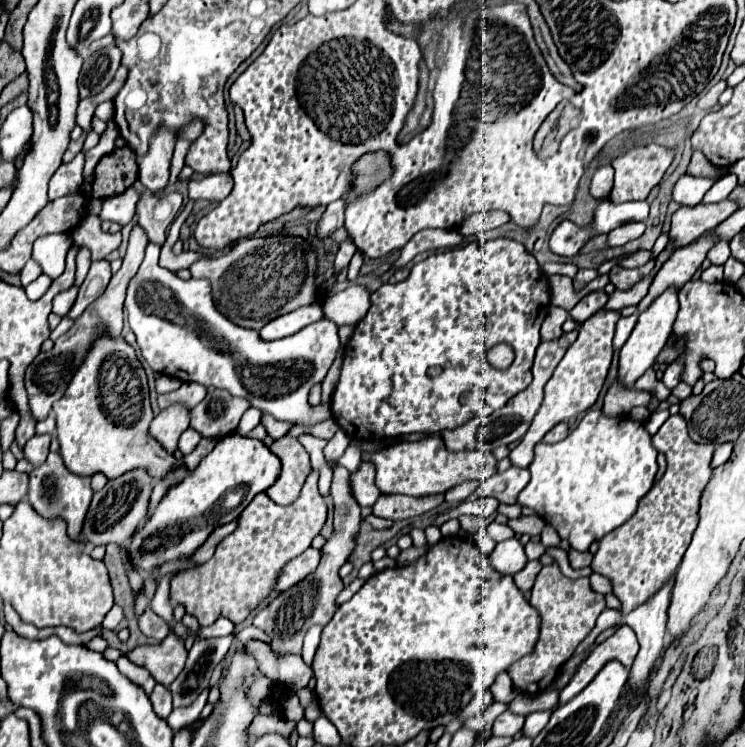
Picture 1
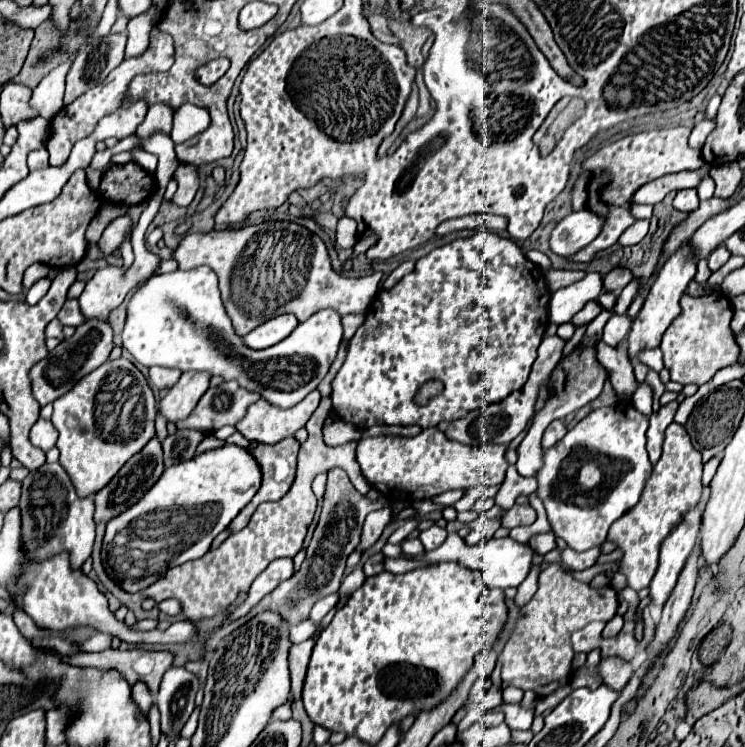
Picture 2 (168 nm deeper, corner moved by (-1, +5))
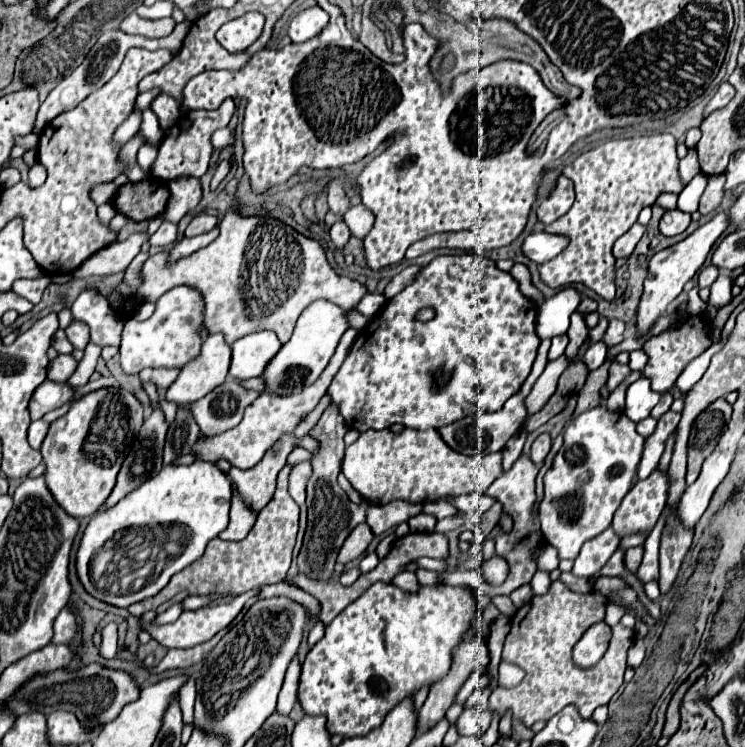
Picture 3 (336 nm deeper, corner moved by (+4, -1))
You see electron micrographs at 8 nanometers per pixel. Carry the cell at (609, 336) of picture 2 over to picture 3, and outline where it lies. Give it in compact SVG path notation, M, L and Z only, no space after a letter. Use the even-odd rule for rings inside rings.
M604 341L594 343L594 345L586 351L586 355L584 355L584 363L586 363L586 367L588 367L590 371L596 369L596 367L600 367L600 365L604 363L604 359L606 359L606 351L608 351L608 347L606 347Z

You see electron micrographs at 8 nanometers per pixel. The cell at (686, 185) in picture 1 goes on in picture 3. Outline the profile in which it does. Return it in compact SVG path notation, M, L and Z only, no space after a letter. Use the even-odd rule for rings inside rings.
M680 209L666 211L664 217L660 219L660 231L668 237L682 233L690 225L690 213L684 213Z

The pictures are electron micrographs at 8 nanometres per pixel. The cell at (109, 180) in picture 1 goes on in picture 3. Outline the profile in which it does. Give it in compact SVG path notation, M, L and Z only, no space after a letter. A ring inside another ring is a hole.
M160 179L126 183L114 195L114 209L134 221L144 221L160 215L166 209L170 191Z

